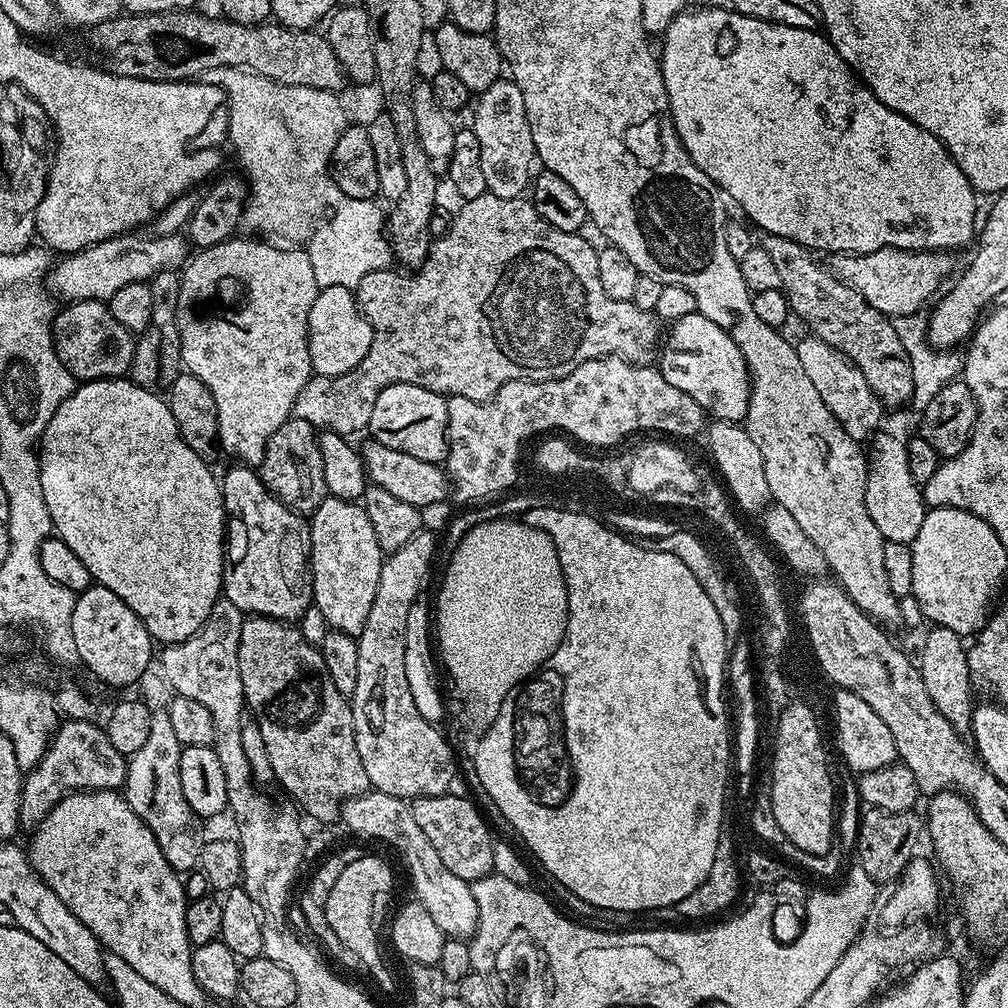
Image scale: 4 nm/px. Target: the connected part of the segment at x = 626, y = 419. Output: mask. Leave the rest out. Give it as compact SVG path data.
M611 355L582 362L582 366L557 380L511 380L498 389L490 400L471 400L465 396L447 397L446 471L454 496L460 500L472 500L468 502L484 502L512 490L507 488L515 486L516 475L520 472L520 447L539 432L551 433L551 428L561 428L559 431L573 441L584 446L593 444L596 448L616 444L623 436L628 436L639 428L645 428L648 432L669 432L672 436L696 436L699 432L701 435L706 428L704 408L698 406L690 394L678 390L678 386L670 386L659 367L639 368L640 366L623 356Z

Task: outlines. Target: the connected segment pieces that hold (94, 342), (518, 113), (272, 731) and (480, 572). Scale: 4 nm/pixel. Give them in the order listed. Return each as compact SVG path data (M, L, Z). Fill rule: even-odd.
M78 300L68 302L64 308L55 313L52 318L52 345L66 370L77 382L87 382L90 380L119 380L128 376L128 367L134 356L134 346L136 336L126 330L120 322L115 321L110 314L107 303L102 300Z
M501 78L484 92L479 93L476 113L472 116L470 127L474 138L478 138L478 147L482 154L482 174L486 178L488 192L498 198L519 199L534 179L534 167L537 163L534 134L530 130L530 122L526 118L526 101L522 98L522 90L510 78Z
M249 615L238 638L238 674L242 674L247 711L252 713L262 730L275 783L280 783L305 813L308 811L314 819L321 820L321 825L331 825L331 820L339 821L344 801L361 796L369 791L370 785L366 766L362 766L362 758L358 758L358 746L354 742L352 705L349 697L338 694L338 686L334 686L330 670L326 670L319 647L306 642L299 627L291 623Z
M505 518L502 520L487 520L464 535L460 541L451 549L452 557L448 560L448 569L444 572L444 581L440 584L440 593L434 596L434 644L438 649L438 660L443 667L452 669L453 676L459 681L460 688L472 704L472 712L476 712L476 719L486 722L495 716L496 707L499 707L499 700L504 698L504 692L512 688L512 684L532 668L532 664L540 664L552 648L556 648L556 640L560 640L560 632L564 632L564 580L560 580L560 567L558 562L558 550L550 538L541 528L535 528L532 524L524 523L520 518Z

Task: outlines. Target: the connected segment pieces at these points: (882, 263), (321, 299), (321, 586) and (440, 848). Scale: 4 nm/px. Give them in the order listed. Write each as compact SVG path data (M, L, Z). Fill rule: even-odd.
M879 248L864 255L833 253L828 261L832 276L851 289L858 290L870 306L889 318L910 316L939 288L944 278L953 270L953 256L944 250L906 251L901 248Z
M326 286L319 289L310 306L308 315L308 350L312 371L317 376L341 376L370 350L372 327L370 322L360 313L360 305L356 302L356 293L346 286Z
M327 495L310 514L312 530L312 603L322 610L329 629L359 637L374 594L378 594L378 574L386 559L380 551L374 526L366 518L363 503Z
M447 792L442 796L417 796L409 808L446 868L463 881L472 883L493 873L495 841L477 808L468 799L453 794Z

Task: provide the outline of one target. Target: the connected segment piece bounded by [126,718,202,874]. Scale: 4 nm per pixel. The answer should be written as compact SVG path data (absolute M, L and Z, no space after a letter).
M153 718L146 746L142 746L142 750L135 752L128 760L126 799L132 805L132 809L143 816L148 827L152 829L156 841L164 851L164 857L172 861L172 866L177 872L184 874L194 864L194 852L191 852L192 844L188 840L199 834L199 824L202 824L202 820L182 794L179 770L181 751L182 746L178 742L178 734L174 734L174 726L170 726L166 718Z

